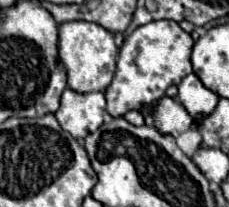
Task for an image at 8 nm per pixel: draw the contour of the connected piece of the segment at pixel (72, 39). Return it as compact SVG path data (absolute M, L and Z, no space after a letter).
M84 21L62 23L58 33L60 33L58 55L68 73L68 87L76 93L106 91L106 87L112 81L112 75L116 69L116 57L118 57L114 35L110 31L104 31L104 27L96 23L84 23Z

